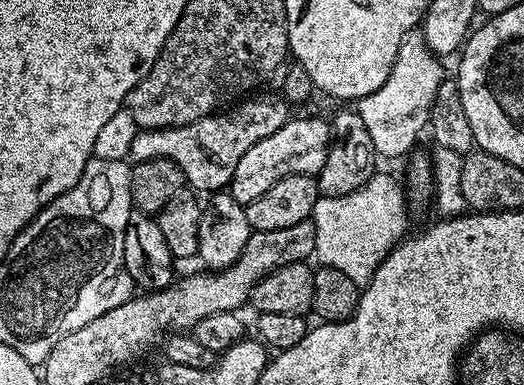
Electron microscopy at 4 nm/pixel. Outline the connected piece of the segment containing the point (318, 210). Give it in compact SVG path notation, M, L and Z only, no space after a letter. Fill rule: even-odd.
M377 171L363 187L347 195L320 196L313 208L311 225L315 237L314 256L318 262L345 273L364 287L369 285L383 259L408 232L405 195L393 176Z

